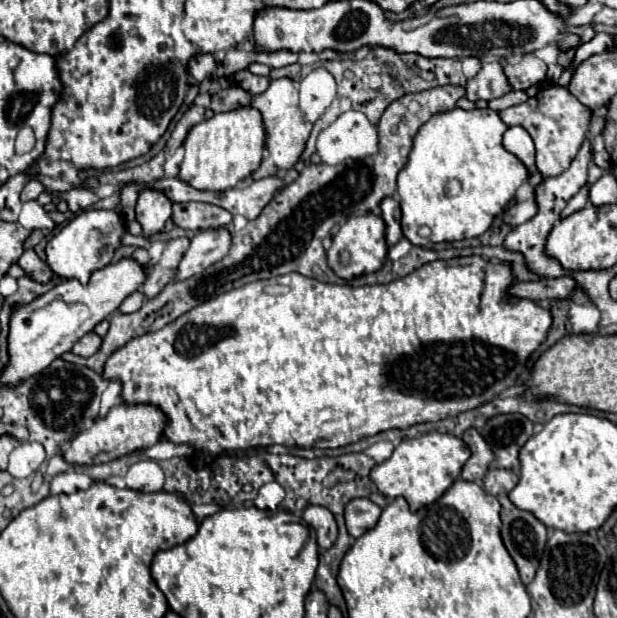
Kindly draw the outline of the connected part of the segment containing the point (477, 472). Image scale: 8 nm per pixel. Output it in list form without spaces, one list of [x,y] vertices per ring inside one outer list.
[[[467,429],[463,433],[463,441],[471,449],[471,457],[465,463],[461,477],[465,481],[481,481],[485,477],[487,469],[491,467],[491,463],[495,461],[495,455],[493,455],[491,447],[485,443],[485,439],[475,429]]]

